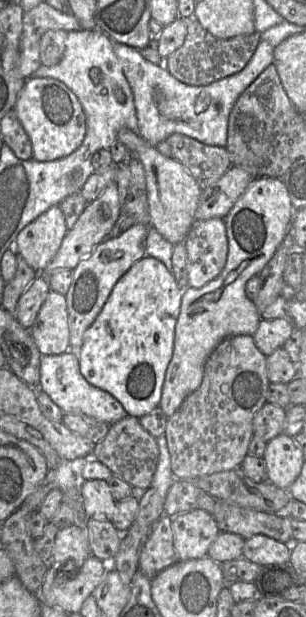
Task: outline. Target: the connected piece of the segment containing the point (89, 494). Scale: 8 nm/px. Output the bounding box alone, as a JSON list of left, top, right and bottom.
[80,481,117,521]

